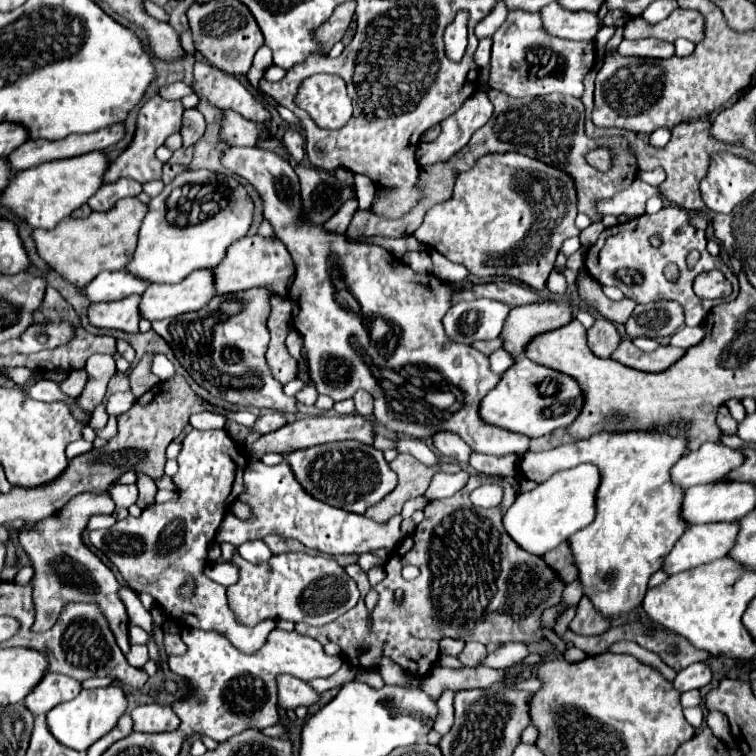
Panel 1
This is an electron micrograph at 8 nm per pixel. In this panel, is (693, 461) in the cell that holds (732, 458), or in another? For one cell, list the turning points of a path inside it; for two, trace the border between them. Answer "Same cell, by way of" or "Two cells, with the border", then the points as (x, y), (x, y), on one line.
Same cell, by way of (714, 465)

